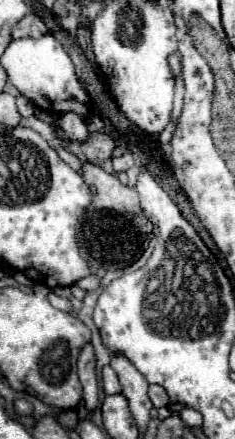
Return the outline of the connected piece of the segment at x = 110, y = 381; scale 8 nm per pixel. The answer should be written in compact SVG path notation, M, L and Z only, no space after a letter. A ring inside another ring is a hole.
M105 365L103 367L103 391L105 395L115 395L115 393L121 393L121 385L119 385L119 379L115 375L115 371Z

